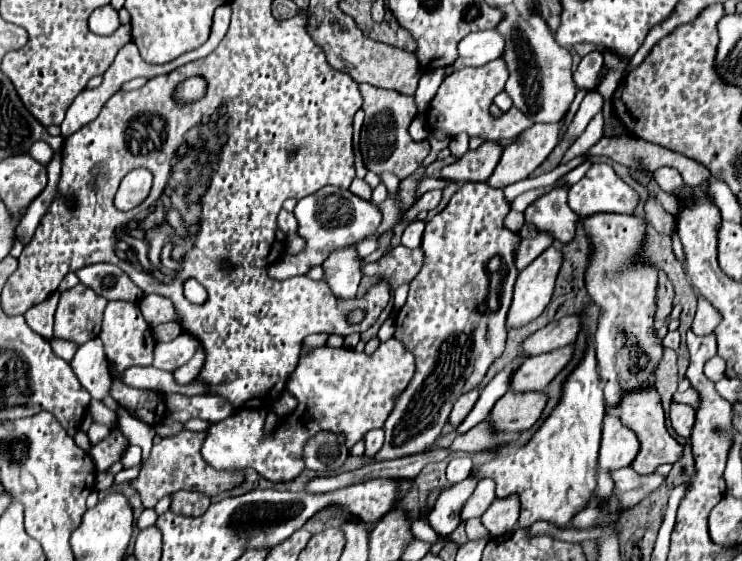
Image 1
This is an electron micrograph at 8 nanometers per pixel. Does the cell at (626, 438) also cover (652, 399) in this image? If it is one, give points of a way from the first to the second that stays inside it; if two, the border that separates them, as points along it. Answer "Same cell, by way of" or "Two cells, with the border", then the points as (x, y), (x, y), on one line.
Two cells, with the border (619, 416), (625, 426), (628, 426), (631, 430), (635, 431), (635, 434), (638, 434), (641, 443), (639, 455), (631, 464), (631, 467)

